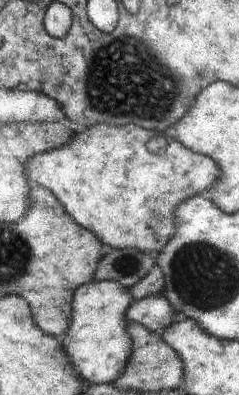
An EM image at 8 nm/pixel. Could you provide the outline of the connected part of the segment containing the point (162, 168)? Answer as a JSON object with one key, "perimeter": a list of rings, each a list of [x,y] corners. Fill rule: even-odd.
{"perimeter":[[[98,123],[90,130],[76,133],[69,145],[37,154],[27,162],[25,170],[31,184],[51,190],[67,213],[80,226],[92,230],[106,249],[138,249],[153,255],[158,254],[175,236],[176,207],[187,198],[205,195],[223,176],[223,170],[215,159],[190,150],[178,139],[166,134],[158,136],[154,130],[144,130],[133,124],[114,126],[106,123]],[[152,138],[166,140],[164,152],[154,154],[148,150],[148,142]]]}

